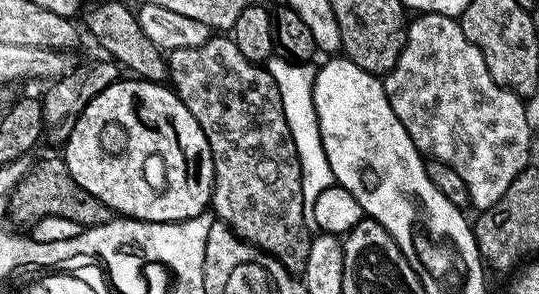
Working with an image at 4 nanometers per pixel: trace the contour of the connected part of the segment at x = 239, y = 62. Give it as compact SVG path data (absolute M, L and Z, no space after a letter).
M211 37L203 45L197 46L197 48L177 49L166 56L166 61L170 86L175 94L179 96L179 100L189 109L189 113L193 113L197 125L201 125L201 129L209 141L209 149L213 153L215 188L211 190L210 206L213 208L213 211L215 207L216 212L214 211L214 214L222 222L226 223L243 242L251 244L252 247L259 248L260 251L267 255L272 255L274 259L284 263L288 271L292 273L304 272L306 269L306 258L309 257L313 231L307 228L309 215L302 201L301 174L292 169L294 151L291 148L290 139L287 138L288 131L286 129L285 113L282 112L281 93L278 91L278 87L274 83L273 77L267 71L266 66L250 63L245 57L245 53L241 53L241 49L237 49L235 40L230 37Z

